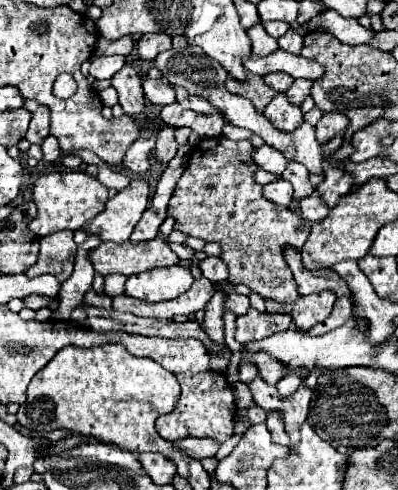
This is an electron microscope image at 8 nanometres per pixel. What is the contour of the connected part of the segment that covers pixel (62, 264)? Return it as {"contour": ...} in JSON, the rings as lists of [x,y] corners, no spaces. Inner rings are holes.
{"contour":[[[73,231],[63,233],[51,233],[47,237],[41,237],[41,251],[39,261],[25,271],[27,277],[39,277],[39,275],[53,275],[59,279],[59,283],[65,281],[65,275],[73,273],[73,259],[75,259],[77,245],[73,241]]]}

